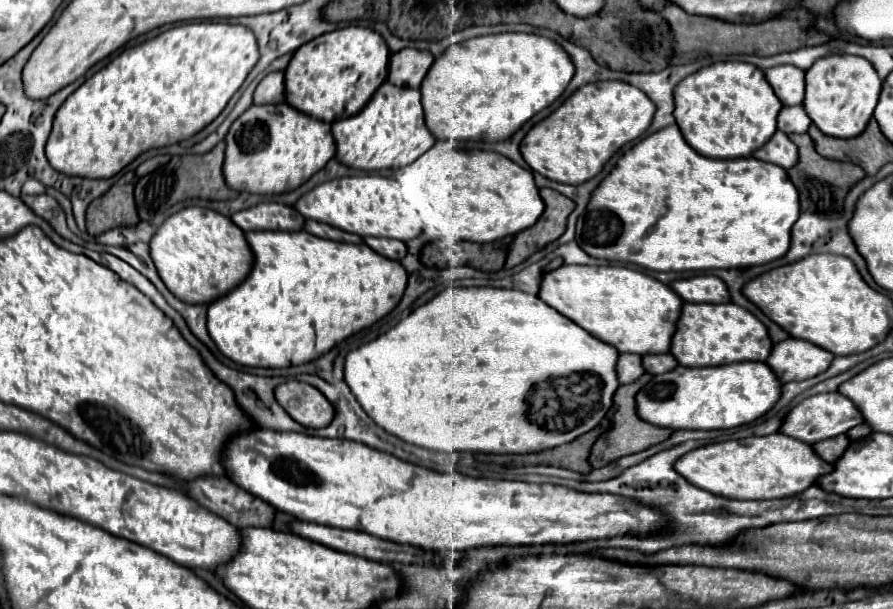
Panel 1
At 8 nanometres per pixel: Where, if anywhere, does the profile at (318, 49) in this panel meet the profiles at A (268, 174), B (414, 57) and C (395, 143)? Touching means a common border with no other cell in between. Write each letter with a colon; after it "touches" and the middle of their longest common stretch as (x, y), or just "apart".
A: touches (307, 113)
B: touches (388, 66)
C: touches (362, 108)

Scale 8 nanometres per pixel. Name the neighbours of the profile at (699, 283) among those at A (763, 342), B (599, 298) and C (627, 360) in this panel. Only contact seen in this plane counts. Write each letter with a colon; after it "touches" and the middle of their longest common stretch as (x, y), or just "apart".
A: touches (706, 302)
B: touches (676, 293)
C: apart

